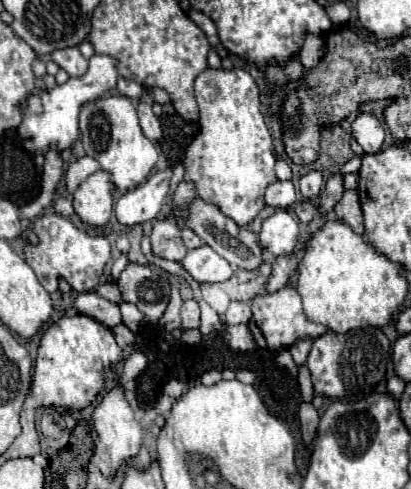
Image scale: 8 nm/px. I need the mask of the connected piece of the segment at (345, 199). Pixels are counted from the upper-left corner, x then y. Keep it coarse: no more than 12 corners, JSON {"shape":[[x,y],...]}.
{"shape":[[355,189],[335,205],[341,221],[363,233],[363,215]]}

